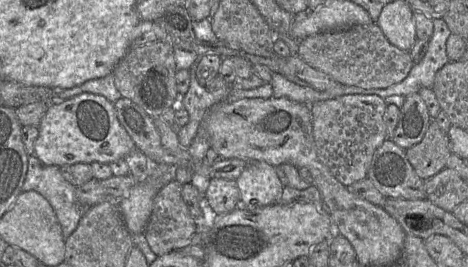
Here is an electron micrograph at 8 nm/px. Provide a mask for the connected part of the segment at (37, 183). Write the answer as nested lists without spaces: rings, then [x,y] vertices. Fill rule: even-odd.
[[[35,155],[28,157],[28,169],[22,185],[23,192],[30,190],[47,199],[65,239],[73,233],[83,214],[90,208],[77,201],[76,187],[62,176],[58,166],[46,165]]]

